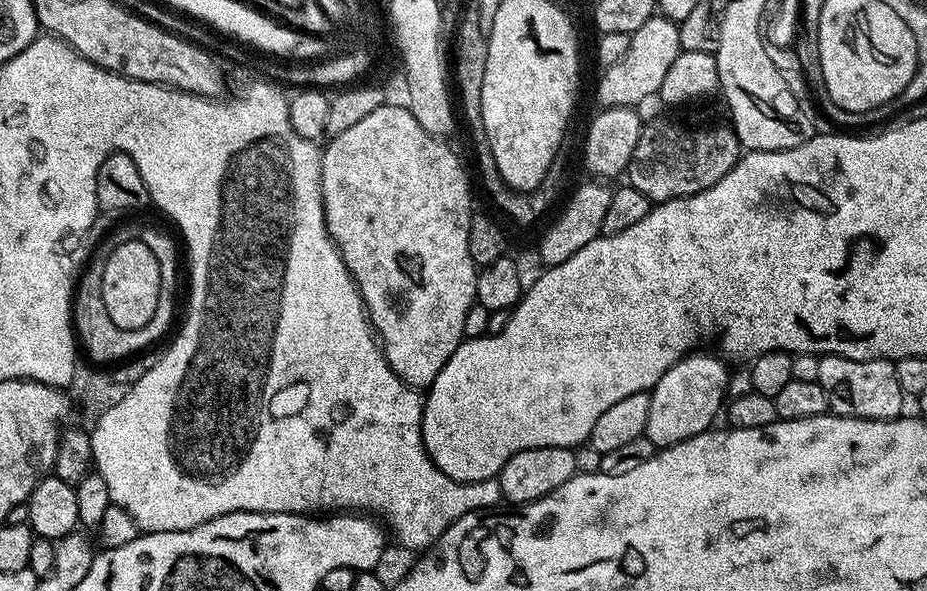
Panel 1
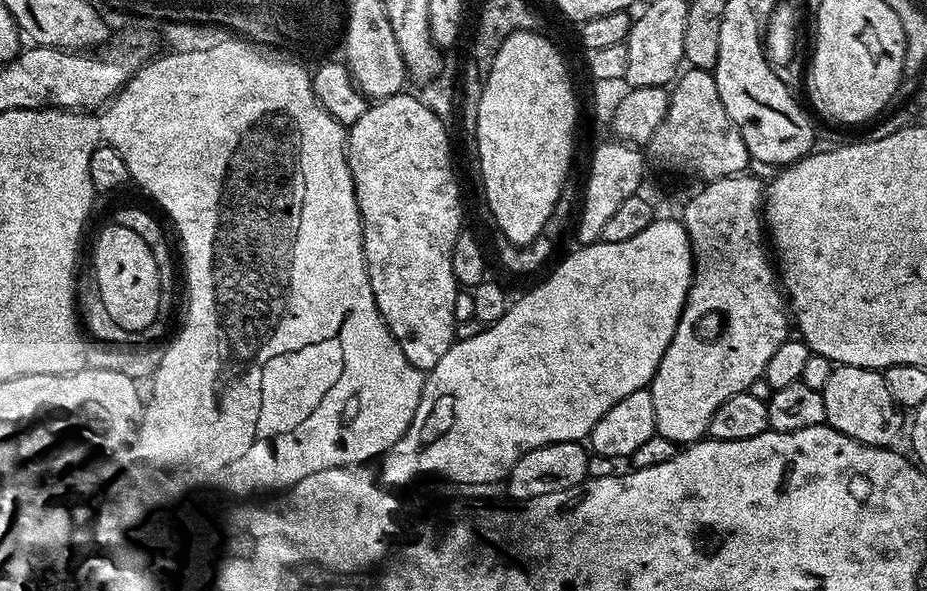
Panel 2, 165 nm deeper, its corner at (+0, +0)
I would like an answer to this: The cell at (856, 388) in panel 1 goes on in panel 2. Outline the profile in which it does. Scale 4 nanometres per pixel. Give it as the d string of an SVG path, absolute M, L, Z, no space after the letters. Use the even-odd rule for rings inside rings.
M849 364L835 365L830 378L826 378L823 393L826 423L831 428L875 448L895 445L895 440L900 436L902 412L894 398L890 398L890 390L886 390L883 371Z

